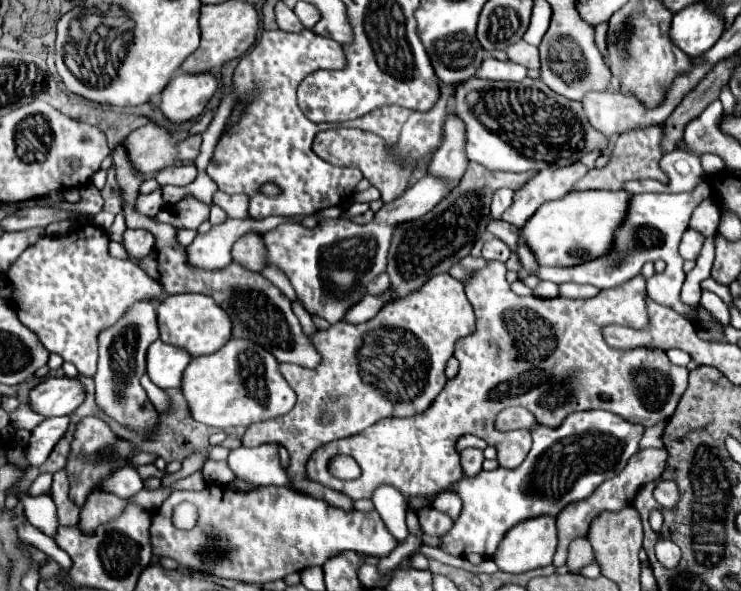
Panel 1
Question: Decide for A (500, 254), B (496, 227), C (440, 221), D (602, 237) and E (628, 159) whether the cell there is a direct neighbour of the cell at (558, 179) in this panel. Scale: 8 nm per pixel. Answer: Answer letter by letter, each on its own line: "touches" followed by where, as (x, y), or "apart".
A: apart
B: touches (511, 224)
C: touches (526, 181)
D: touches (543, 204)
E: touches (579, 180)

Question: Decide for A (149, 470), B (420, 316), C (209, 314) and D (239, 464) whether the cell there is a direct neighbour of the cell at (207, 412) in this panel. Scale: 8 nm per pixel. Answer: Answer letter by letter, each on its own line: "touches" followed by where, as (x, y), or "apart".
A: apart
B: touches (290, 409)
C: touches (212, 352)
D: apart

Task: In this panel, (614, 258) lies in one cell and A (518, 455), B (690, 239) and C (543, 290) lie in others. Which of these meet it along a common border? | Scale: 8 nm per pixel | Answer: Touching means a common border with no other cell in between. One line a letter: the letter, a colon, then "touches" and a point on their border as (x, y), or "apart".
A: touches (620, 284)
B: touches (679, 245)
C: touches (550, 281)

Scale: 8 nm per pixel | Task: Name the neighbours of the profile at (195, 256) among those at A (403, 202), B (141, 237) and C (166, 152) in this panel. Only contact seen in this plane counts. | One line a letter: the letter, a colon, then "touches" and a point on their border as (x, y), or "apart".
A: touches (280, 224)
B: apart
C: apart

